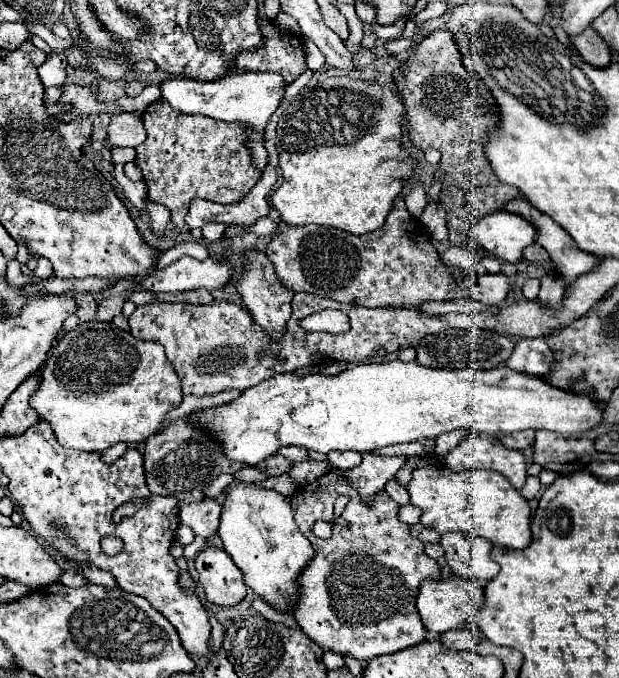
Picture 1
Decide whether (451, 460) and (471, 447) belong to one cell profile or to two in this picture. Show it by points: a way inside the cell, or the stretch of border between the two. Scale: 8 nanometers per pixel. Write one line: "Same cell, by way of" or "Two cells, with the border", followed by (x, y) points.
Same cell, by way of (460, 452)

